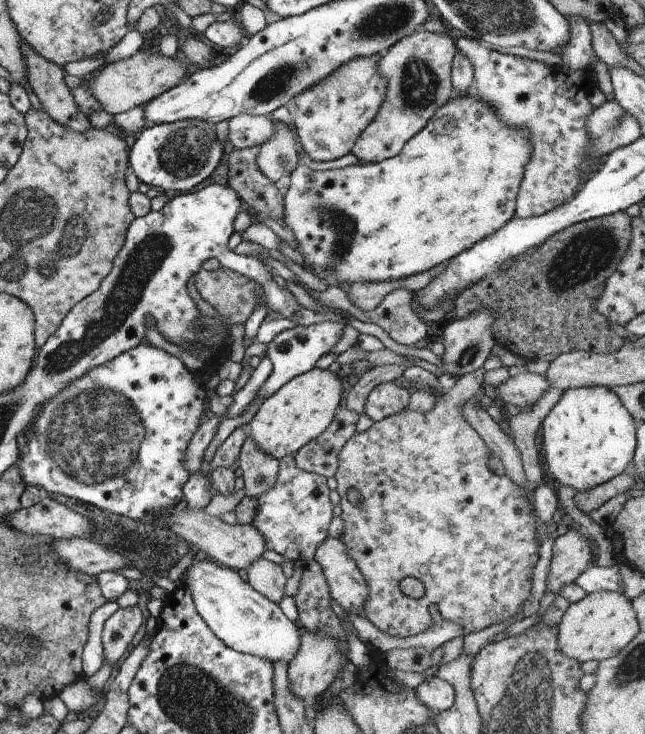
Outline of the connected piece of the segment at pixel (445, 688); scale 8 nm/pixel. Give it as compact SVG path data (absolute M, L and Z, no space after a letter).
M435 675L425 678L416 688L416 696L422 704L426 704L433 713L439 714L454 706L454 687Z

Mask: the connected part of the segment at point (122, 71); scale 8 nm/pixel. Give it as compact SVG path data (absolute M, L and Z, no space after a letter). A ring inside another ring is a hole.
M140 48L129 58L108 63L108 66L92 80L84 80L83 77L68 74L65 76L65 83L71 91L76 86L86 84L102 109L106 110L108 114L116 116L118 113L132 110L134 107L144 107L150 100L154 100L160 94L164 94L167 90L184 82L186 74L188 74L188 64L183 63L175 56L168 57L160 51L153 53L151 49Z

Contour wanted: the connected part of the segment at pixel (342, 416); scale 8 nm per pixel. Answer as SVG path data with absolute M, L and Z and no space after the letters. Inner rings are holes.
M339 408L328 428L295 453L296 466L300 470L314 472L330 478L338 470L338 455L352 438L359 414L347 408Z

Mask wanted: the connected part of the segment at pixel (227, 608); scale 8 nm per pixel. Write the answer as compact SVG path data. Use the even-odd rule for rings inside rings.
M200 555L182 574L182 583L190 590L198 614L226 646L273 663L289 663L296 656L300 648L301 630L286 618L278 604L254 590L232 568L220 566Z

